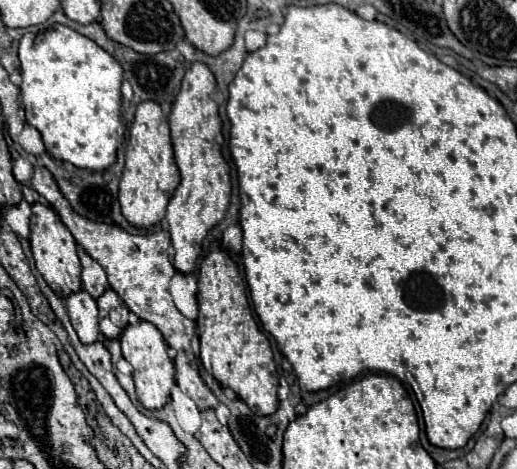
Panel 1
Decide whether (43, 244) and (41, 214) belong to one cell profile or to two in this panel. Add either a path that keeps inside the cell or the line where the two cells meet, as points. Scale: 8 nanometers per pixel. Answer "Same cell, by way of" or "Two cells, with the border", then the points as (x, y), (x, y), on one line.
Same cell, by way of (43, 238)

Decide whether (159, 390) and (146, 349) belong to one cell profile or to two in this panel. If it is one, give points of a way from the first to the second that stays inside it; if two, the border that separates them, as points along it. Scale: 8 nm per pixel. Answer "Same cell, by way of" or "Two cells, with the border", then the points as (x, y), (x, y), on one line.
Same cell, by way of (158, 390)

